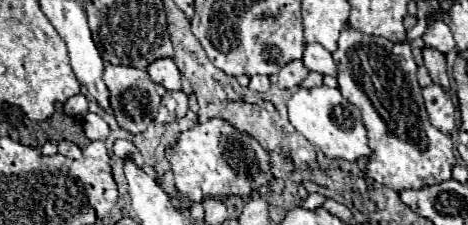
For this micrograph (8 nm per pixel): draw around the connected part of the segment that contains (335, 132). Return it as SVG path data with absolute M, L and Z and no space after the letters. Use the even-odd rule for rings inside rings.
M325 84L311 90L299 88L287 102L287 110L289 122L295 126L295 130L311 144L321 148L327 158L357 160L371 154L371 148L367 146L367 132L361 122L361 112L349 100L345 100L337 88L329 88Z

